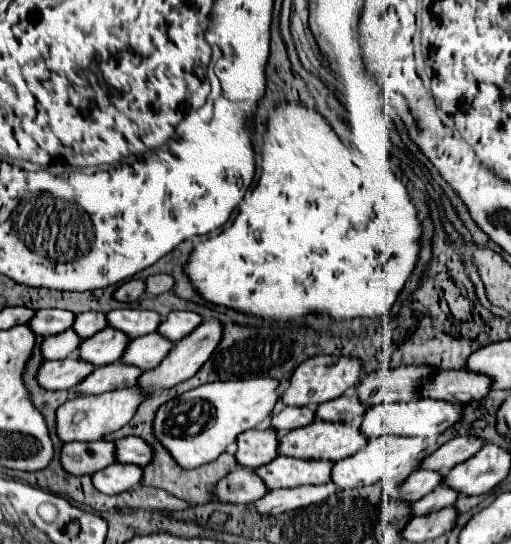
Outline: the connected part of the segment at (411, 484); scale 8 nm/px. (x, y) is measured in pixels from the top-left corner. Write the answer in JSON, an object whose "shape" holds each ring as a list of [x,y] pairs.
{"shape":[[[415,470],[399,488],[399,496],[407,502],[417,502],[421,500],[425,494],[429,494],[435,486],[439,486],[443,482],[443,474],[441,472],[433,472],[433,470]]]}

